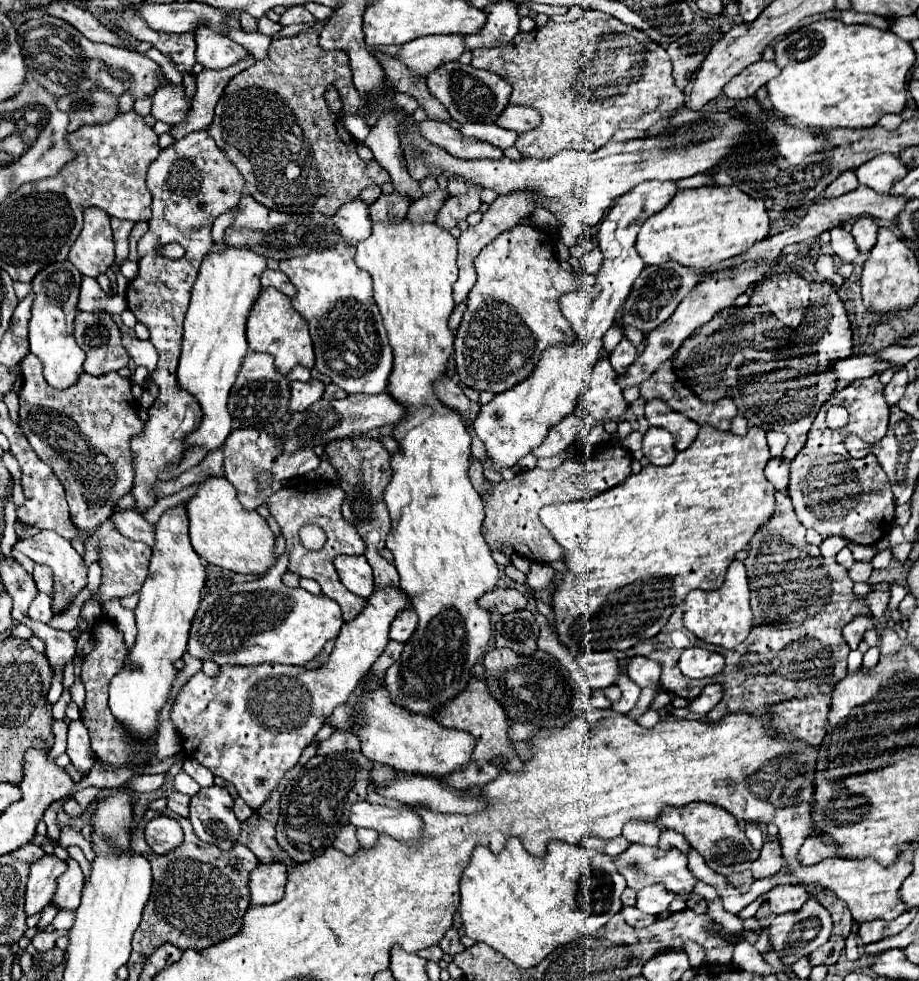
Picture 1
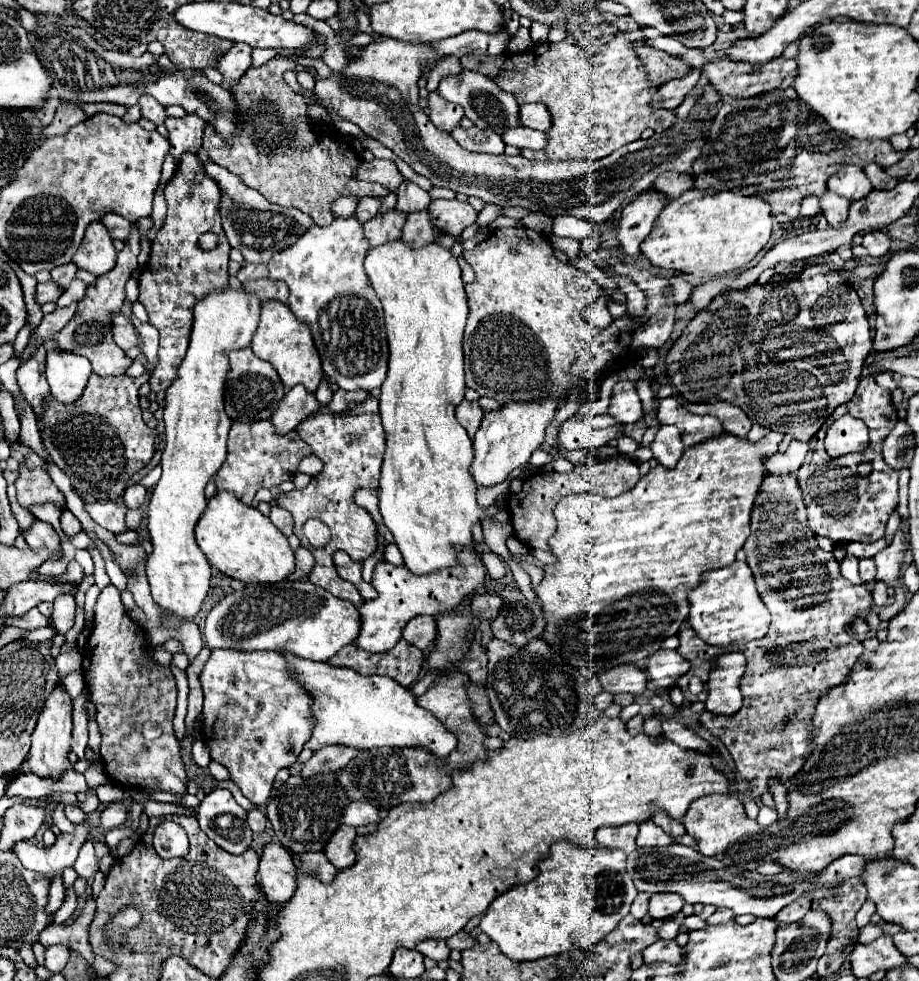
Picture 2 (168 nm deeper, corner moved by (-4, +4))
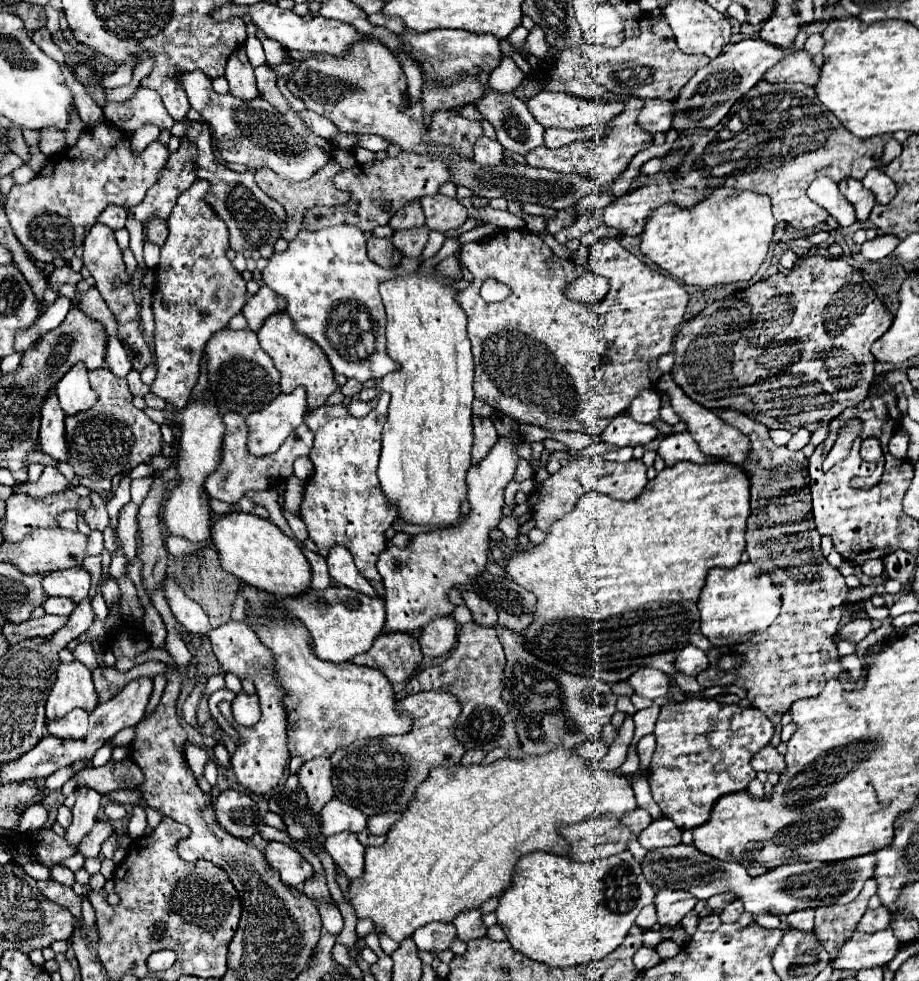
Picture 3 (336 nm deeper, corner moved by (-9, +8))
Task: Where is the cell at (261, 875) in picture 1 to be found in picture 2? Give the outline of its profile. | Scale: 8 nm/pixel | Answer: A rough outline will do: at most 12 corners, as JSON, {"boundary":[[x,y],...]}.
{"boundary":[[264,847],[258,885],[272,905],[294,895],[292,853]]}

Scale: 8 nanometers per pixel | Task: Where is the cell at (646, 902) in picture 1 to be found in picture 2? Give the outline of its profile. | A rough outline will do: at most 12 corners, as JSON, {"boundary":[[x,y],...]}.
{"boundary":[[674,893],[650,895],[652,919],[674,917],[684,899]]}

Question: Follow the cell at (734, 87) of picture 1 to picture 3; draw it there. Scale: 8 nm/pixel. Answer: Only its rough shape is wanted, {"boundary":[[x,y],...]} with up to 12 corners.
{"boundary":[[801,49],[781,59],[771,83],[819,83],[819,67]]}

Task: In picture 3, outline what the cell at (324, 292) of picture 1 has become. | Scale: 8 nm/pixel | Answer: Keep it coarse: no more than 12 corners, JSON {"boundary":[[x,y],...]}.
{"boundary":[[357,227],[299,231],[261,279],[359,383],[399,369]]}

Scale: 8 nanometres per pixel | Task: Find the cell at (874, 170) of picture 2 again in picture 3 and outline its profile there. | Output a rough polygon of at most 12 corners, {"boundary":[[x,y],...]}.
{"boundary":[[881,169],[863,177],[879,205],[887,205],[897,187]]}

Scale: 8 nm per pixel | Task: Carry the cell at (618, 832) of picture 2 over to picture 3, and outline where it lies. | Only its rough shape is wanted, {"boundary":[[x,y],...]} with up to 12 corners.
{"boundary":[[635,809],[623,821],[635,835],[651,823],[647,811]]}

